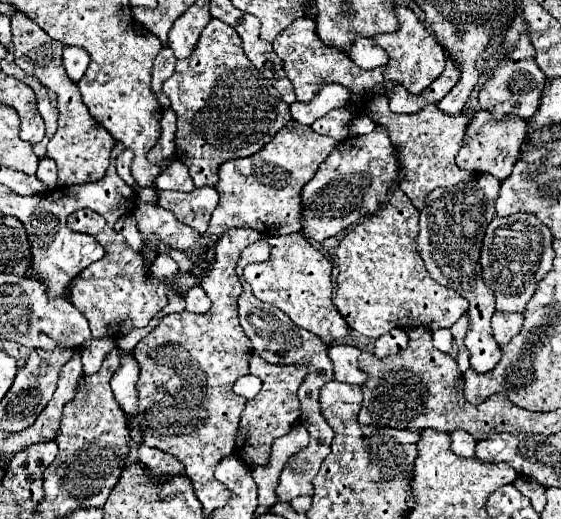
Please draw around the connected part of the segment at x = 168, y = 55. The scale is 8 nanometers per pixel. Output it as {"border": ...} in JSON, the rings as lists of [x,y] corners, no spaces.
{"border":[[[162,44],[162,50],[156,54],[154,66],[152,66],[152,94],[164,110],[170,106],[170,100],[162,94],[162,82],[172,76],[174,64],[176,64],[174,52],[166,44]]]}

